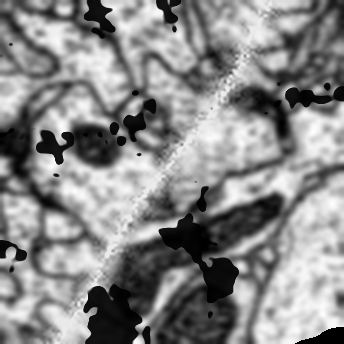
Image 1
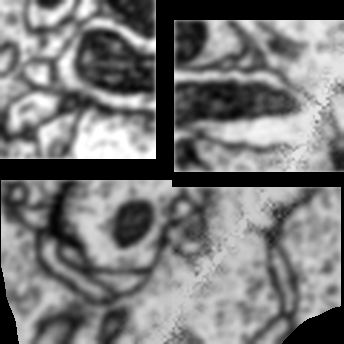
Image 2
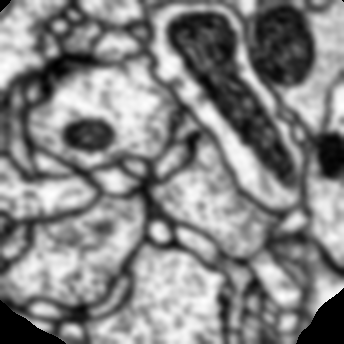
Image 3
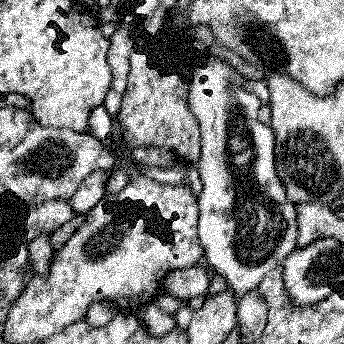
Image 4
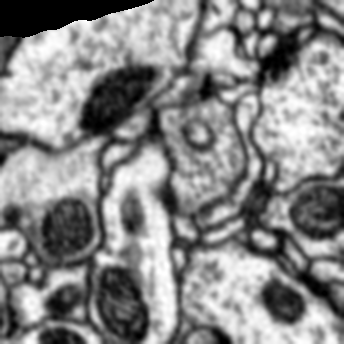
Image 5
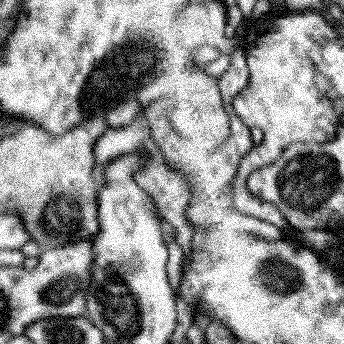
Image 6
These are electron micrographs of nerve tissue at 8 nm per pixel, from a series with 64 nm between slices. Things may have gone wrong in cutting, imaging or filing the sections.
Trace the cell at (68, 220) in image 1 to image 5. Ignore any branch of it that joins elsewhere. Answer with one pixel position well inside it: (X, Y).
(199, 340)

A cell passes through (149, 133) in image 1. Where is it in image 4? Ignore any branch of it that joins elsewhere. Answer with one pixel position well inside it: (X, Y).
(118, 181)

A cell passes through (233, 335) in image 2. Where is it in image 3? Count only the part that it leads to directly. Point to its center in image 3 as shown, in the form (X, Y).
(73, 262)

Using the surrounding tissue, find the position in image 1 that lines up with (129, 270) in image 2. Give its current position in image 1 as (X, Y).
(64, 99)

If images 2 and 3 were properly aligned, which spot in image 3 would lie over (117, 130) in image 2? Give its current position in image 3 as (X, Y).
(157, 95)

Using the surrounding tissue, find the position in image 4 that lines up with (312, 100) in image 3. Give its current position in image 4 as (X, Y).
(295, 103)

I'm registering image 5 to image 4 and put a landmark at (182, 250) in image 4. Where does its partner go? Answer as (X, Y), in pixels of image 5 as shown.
(197, 309)

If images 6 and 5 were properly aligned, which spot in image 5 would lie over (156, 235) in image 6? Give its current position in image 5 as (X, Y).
(163, 248)

